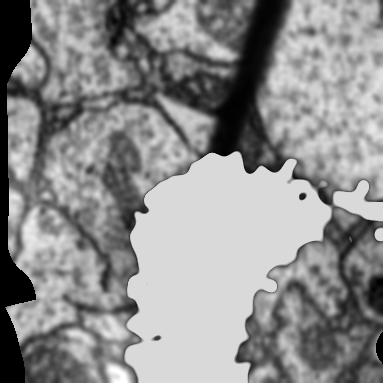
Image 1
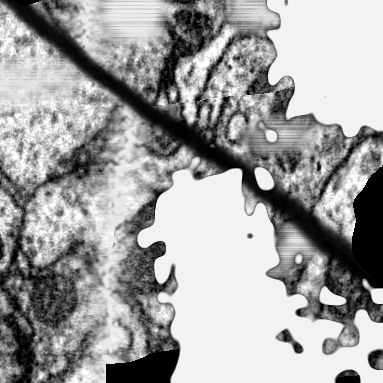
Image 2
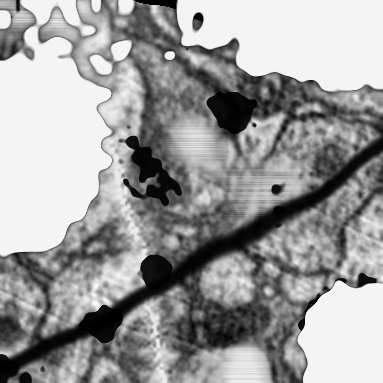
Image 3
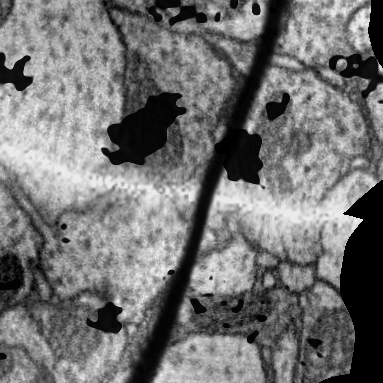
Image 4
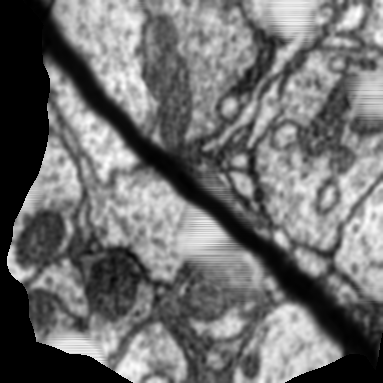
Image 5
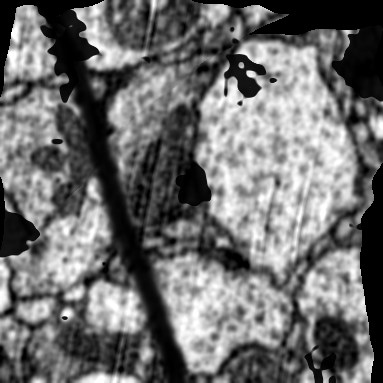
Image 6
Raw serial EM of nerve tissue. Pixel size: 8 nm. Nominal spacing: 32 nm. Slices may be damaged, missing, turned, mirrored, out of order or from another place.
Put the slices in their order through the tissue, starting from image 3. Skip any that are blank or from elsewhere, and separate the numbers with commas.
3, 1, 2, 4, 6, 5

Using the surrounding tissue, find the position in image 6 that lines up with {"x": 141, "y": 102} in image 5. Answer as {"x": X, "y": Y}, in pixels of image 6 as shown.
{"x": 215, "y": 163}

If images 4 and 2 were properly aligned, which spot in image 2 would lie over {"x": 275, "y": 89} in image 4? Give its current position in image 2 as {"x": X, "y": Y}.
{"x": 261, "y": 63}

